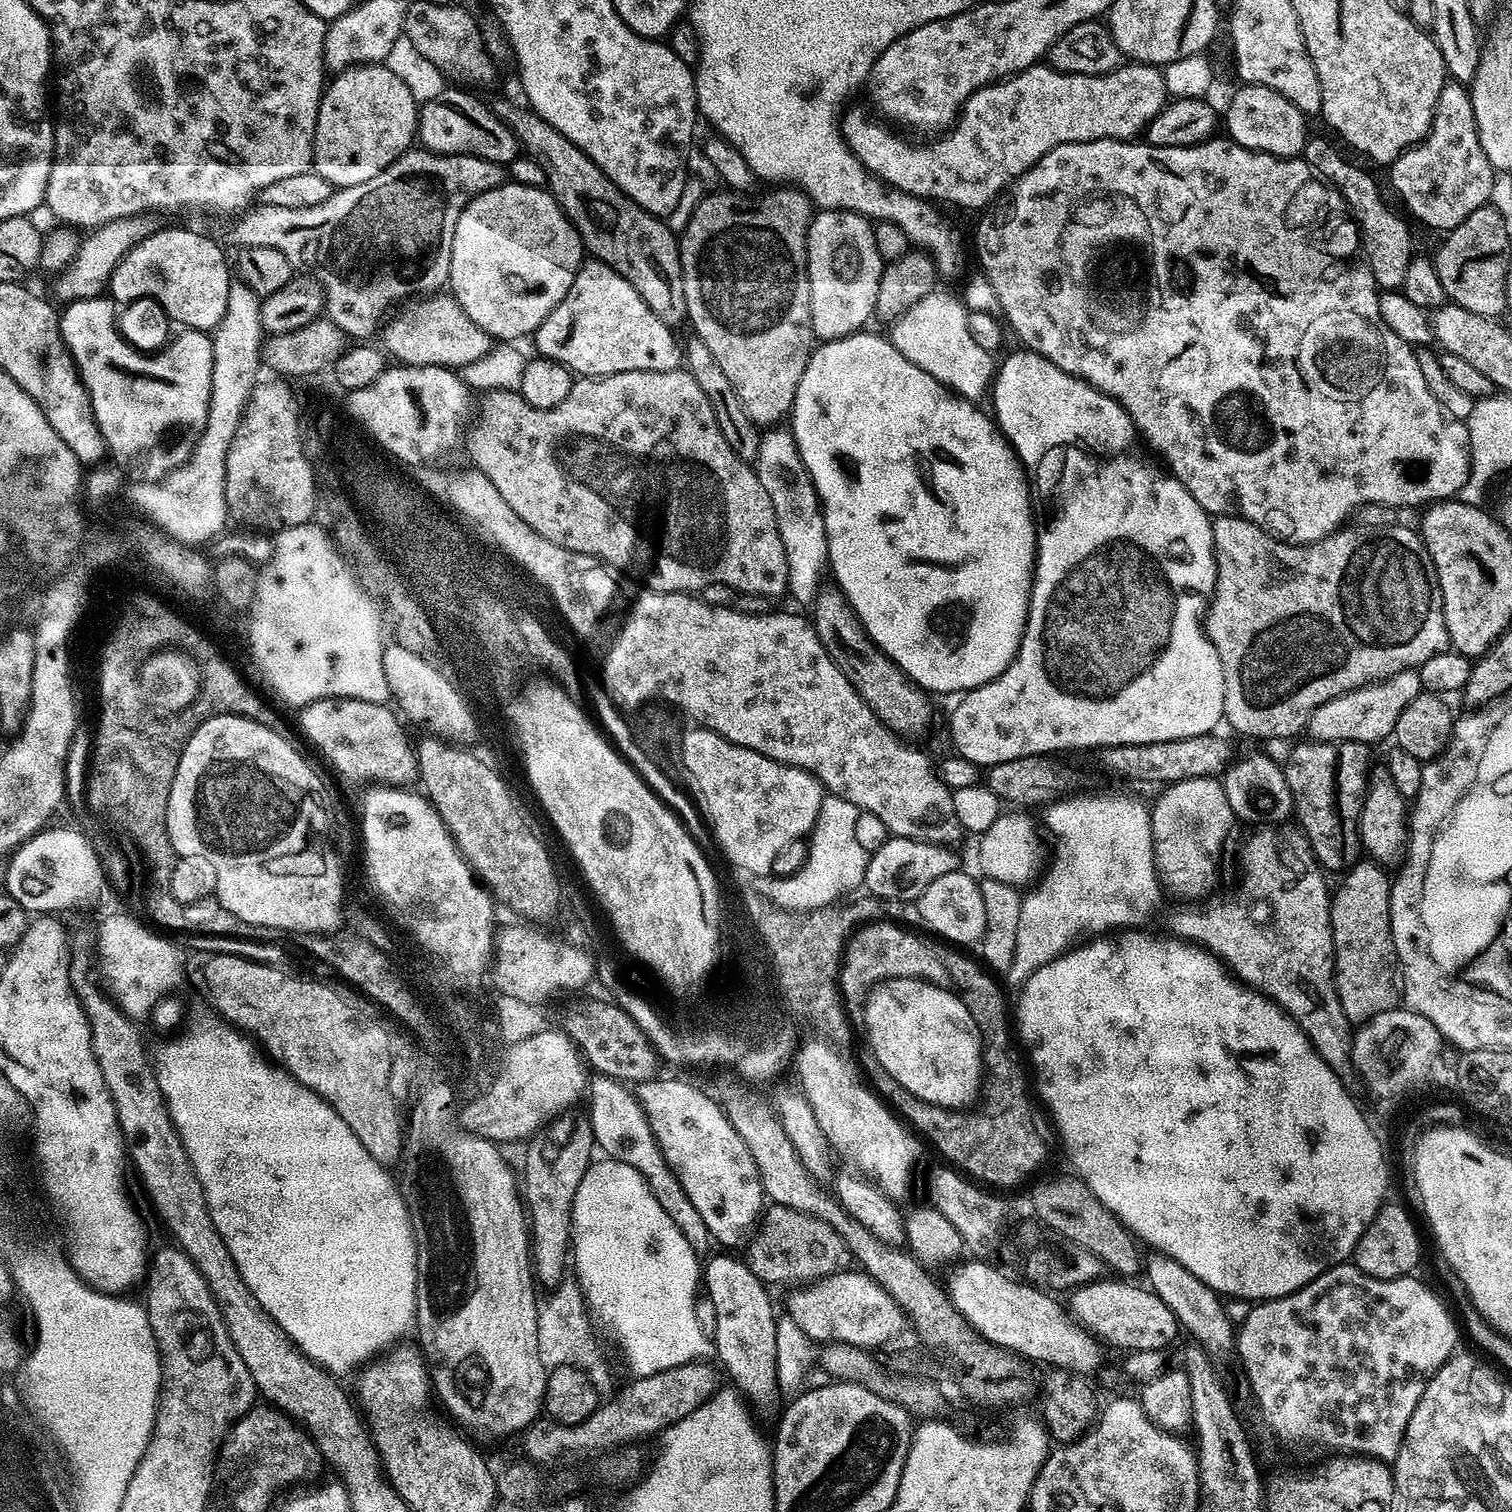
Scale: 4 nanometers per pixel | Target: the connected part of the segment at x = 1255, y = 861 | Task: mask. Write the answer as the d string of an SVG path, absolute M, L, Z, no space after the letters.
M1288 826L1276 827L1280 828L1264 828L1261 832L1254 833L1244 844L1245 901L1236 900L1233 904L1216 904L1213 908L1206 909L1205 912L1184 912L1176 920L1175 935L1185 941L1198 944L1202 948L1207 948L1213 956L1219 956L1224 961L1237 980L1255 988L1269 1000L1275 1000L1291 1016L1292 1021L1308 1035L1308 1041L1314 1046L1314 1050L1320 1055L1322 1062L1326 1062L1326 1066L1330 1066L1330 1070L1334 1070L1334 1074L1338 1074L1338 1078L1344 1085L1352 1086L1352 1083L1357 1083L1358 1080L1356 1067L1352 1061L1354 1026L1346 1018L1346 1014L1342 1010L1342 1002L1338 1002L1338 994L1336 993L1334 979L1336 974L1336 947L1332 941L1332 923L1330 922L1330 887L1328 888L1327 882L1324 881L1325 873L1316 863L1316 856L1312 853L1312 847L1308 845L1308 838L1303 831L1296 826L1293 826L1293 828L1284 828Z

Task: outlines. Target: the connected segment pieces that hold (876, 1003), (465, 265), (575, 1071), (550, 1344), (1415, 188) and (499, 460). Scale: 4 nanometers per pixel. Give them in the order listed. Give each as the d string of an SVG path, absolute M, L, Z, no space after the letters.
M893 976L887 980L881 980L871 992L868 993L868 1000L864 1004L864 1028L868 1032L867 1047L876 1057L876 1061L880 1063L886 1070L887 1074L895 1079L901 1086L905 1087L910 1094L914 1094L918 1099L926 1101L928 1104L938 1107L961 1109L973 1103L972 1099L977 1099L978 1093L982 1088L982 1041L980 1039L980 1031L974 1022L974 1018L970 1014L970 1010L966 1010L963 999L955 991L949 990L947 987L938 984L927 984L925 980L915 980L914 978L906 978L905 976Z
M505 182L498 188L491 188L488 192L481 192L479 196L473 196L464 209L458 214L456 225L451 230L452 253L450 254L450 266L448 267L447 287L450 289L452 299L456 300L465 310L465 314L479 326L482 331L487 332L492 338L500 342L515 341L515 336L531 337L539 324L550 314L550 310L556 303L568 293L568 287L576 276L576 269L581 263L580 256L582 245L576 227L570 223L563 210L560 209L558 201L552 197L552 193L543 187L531 188L528 184L511 184Z
M558 1028L538 1032L518 1043L512 1056L502 1058L502 1064L503 1073L494 1090L466 1110L466 1120L472 1120L472 1130L488 1132L488 1140L496 1144L532 1135L551 1115L572 1105L581 1092L583 1095L588 1082L579 1049Z
M572 1274L563 1275L549 1294L551 1295L546 1298L541 1297L536 1304L538 1356L545 1371L549 1372L564 1365L578 1367L588 1373L599 1399L611 1399L615 1395L616 1385L614 1386L606 1358L600 1352L595 1336L590 1332L588 1307L579 1279Z
M1445 82L1438 94L1428 135L1415 148L1408 148L1397 160L1392 161L1390 171L1397 194L1404 199L1405 206L1428 228L1454 229L1470 214L1474 214L1474 210L1483 208L1489 203L1491 187L1494 186L1497 173L1490 158L1486 158L1486 150L1482 150L1482 142L1478 138L1474 122L1472 93L1465 85L1459 82Z
M683 367L661 372L626 370L609 376L576 378L573 379L571 390L559 402L547 406L529 402L519 391L485 391L484 401L480 404L484 428L476 428L469 434L468 456L473 460L471 463L474 468L490 478L510 510L514 510L538 534L566 550L595 556L613 570L627 570L630 564L668 564L668 592L696 594L711 583L726 583L741 593L756 593L771 598L784 596L788 592L786 550L782 546L782 534L778 534L774 502L770 502L770 494L766 494L766 489L762 487L755 467L734 454L726 442L718 426L718 418L714 418L714 410L706 394L702 394L702 386L698 386L695 375L691 371L684 371Z

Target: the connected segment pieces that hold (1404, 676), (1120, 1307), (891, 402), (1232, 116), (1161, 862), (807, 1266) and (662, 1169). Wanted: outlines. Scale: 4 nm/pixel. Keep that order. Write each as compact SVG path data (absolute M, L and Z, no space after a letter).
M1419 671L1399 672L1390 677L1389 680L1382 680L1379 684L1368 684L1365 688L1359 688L1353 692L1342 694L1338 698L1330 698L1330 702L1326 702L1322 706L1318 706L1309 714L1306 721L1306 732L1313 741L1321 744L1341 744L1342 742L1358 742L1375 746L1379 740L1384 740L1393 735L1396 730L1398 717L1402 715L1402 710L1406 710L1406 706L1410 706L1410 702L1414 702L1414 698L1418 698L1418 694L1422 690Z
M1105 1278L1079 1285L1071 1293L1071 1315L1107 1347L1109 1344L1112 1348L1126 1348L1129 1353L1167 1349L1168 1344L1175 1342L1176 1335L1181 1335L1179 1322L1174 1318L1170 1306L1166 1306L1166 1302L1162 1302L1155 1292L1132 1283L1136 1282Z
M853 334L844 336L840 340L824 342L813 351L808 357L808 368L802 374L802 382L796 391L796 397L792 403L790 413L790 431L796 445L800 451L802 462L806 466L806 470L812 476L812 485L816 487L816 494L820 498L822 511L824 513L824 529L826 530L826 538L828 539L828 550L830 553L830 572L834 577L835 583L846 594L846 598L852 606L856 608L858 618L864 624L864 628L871 635L872 639L877 641L880 648L887 656L893 657L897 664L901 665L905 672L909 673L913 681L918 682L919 687L925 690L933 690L932 688L960 688L959 690L971 690L982 686L987 681L998 678L1002 672L1008 668L1008 661L1015 657L1018 642L1024 636L1024 622L1026 619L1026 602L1032 599L1032 582L1034 579L1034 519L1032 520L1032 512L1034 513L1034 501L1031 495L1026 494L1026 484L1024 488L1024 476L1026 480L1026 469L1023 464L1018 462L1018 457L1009 445L1008 441L1003 439L999 431L994 430L991 423L984 424L984 420L980 416L976 416L975 407L970 406L969 401L963 398L954 398L953 393L945 389L944 385L937 384L933 376L928 376L926 370L921 368L913 368L911 362L906 360L901 352L890 342L880 344L880 340L876 336L864 336L865 334Z
M1244 84L1232 96L1228 104L1227 135L1251 152L1265 152L1271 156L1296 158L1303 153L1306 143L1304 136L1306 117L1298 111L1282 94L1270 90L1266 86Z
M1211 776L1180 780L1169 784L1153 804L1150 804L1152 817L1152 857L1156 867L1156 878L1161 889L1180 900L1196 900L1204 896L1220 880L1220 859L1224 856L1224 847L1232 836L1232 827L1238 824L1234 810L1230 806L1230 798L1226 798L1226 790L1219 779Z
M772 1204L763 1213L755 1232L756 1237L748 1244L746 1263L749 1270L765 1285L800 1286L849 1267L850 1253L844 1245L844 1239L817 1216L790 1210L781 1204Z
M607 1078L591 1079L588 1084L590 1094L590 1111L588 1117L593 1129L595 1145L604 1150L609 1159L614 1159L638 1170L647 1179L648 1188L654 1194L662 1210L666 1211L690 1248L698 1258L712 1247L710 1232L692 1201L688 1198L681 1182L667 1161L653 1134L647 1116L635 1095L621 1082Z

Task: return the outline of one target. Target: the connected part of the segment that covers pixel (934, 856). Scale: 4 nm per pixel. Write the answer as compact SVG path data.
M892 836L878 851L869 855L863 887L881 901L919 901L920 895L930 882L934 882L934 878L942 878L942 874L950 874L961 867L959 858L952 851L946 844Z

